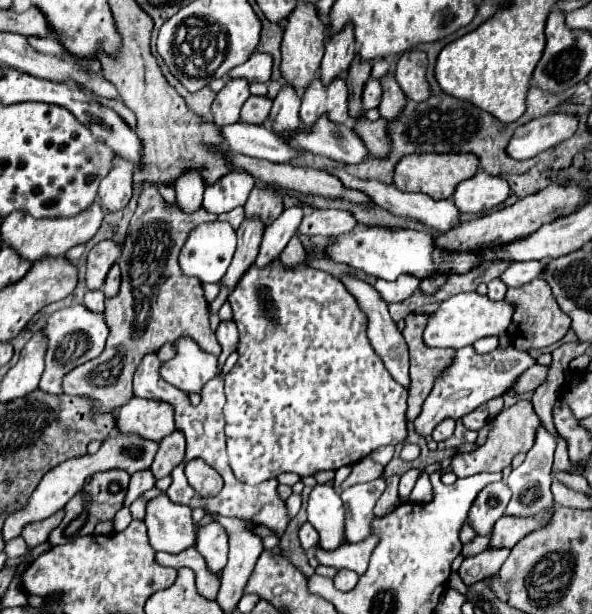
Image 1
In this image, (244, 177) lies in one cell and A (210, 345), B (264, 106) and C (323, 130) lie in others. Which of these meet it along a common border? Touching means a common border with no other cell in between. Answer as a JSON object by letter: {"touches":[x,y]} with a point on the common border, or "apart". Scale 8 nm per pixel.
{"A":{"touches":[208,210]},"B":"apart","C":"apart"}

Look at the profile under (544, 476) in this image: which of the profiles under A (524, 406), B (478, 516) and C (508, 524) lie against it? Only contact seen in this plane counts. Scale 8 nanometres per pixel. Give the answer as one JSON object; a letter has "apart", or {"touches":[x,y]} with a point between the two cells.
{"A":{"touches":[535,440]},"B":{"touches":[510,496]},"C":{"touches":[529,515]}}

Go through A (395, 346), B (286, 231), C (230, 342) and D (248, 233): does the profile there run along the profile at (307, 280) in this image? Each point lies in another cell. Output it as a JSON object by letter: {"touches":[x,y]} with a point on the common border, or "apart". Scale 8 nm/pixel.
{"A":{"touches":[369,339]},"B":{"touches":[266,264]},"C":{"touches":[237,332]},"D":{"touches":[241,275]}}

